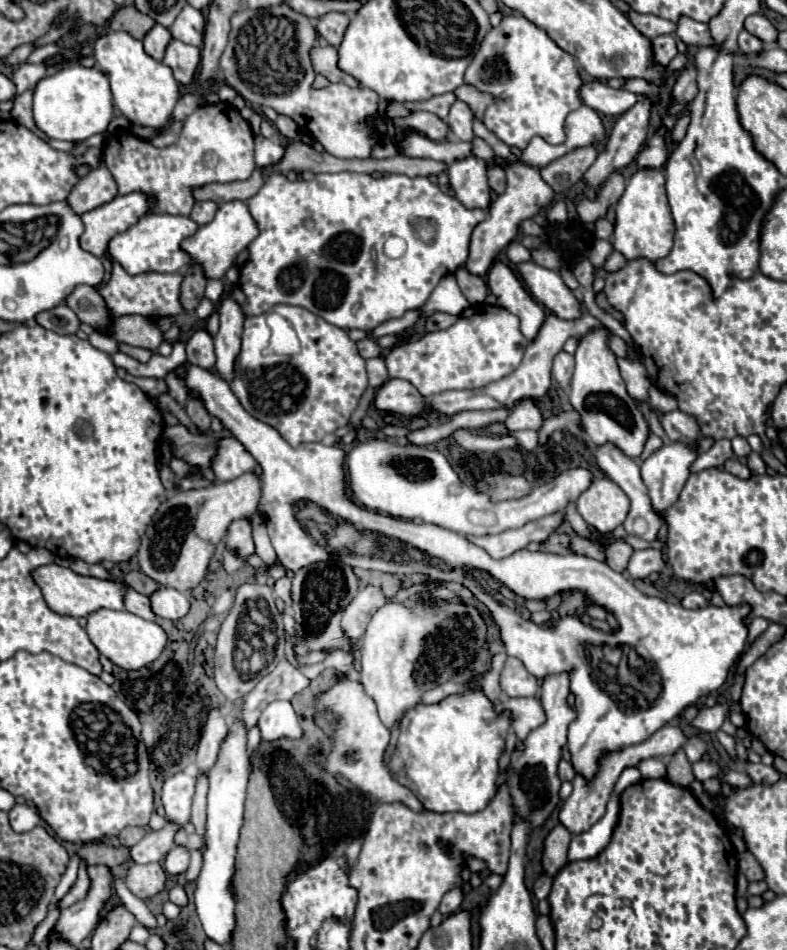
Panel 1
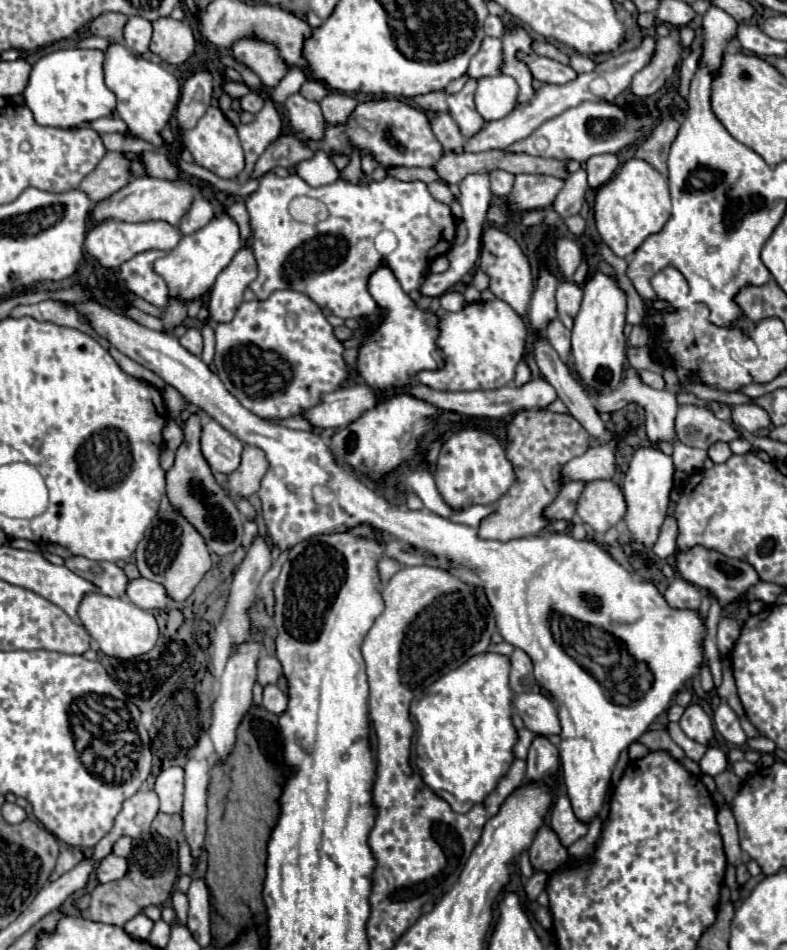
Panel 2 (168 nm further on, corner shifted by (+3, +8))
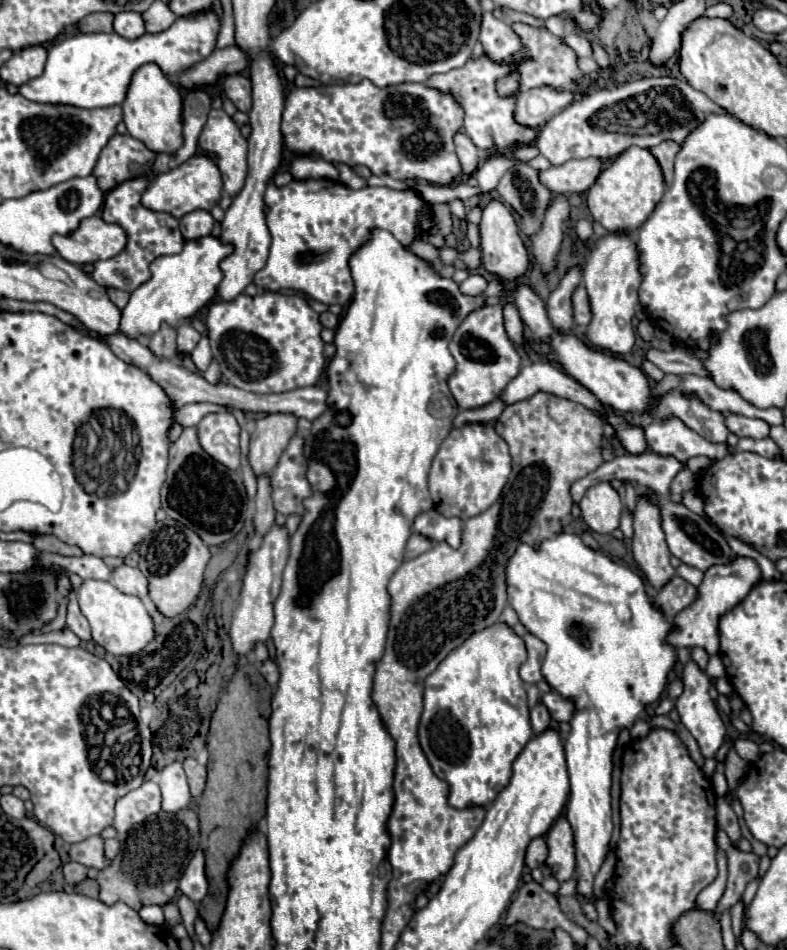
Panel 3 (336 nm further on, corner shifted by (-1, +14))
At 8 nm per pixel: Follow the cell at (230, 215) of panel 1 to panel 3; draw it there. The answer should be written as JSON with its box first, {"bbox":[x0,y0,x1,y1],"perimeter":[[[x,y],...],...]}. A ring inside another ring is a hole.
{"bbox":[121,234,233,338],"perimeter":[[[209,234],[197,240],[187,240],[179,254],[159,256],[151,262],[151,280],[141,284],[133,294],[129,304],[123,308],[121,332],[131,338],[143,338],[159,330],[161,324],[179,324],[195,316],[205,304],[209,304],[217,292],[217,286],[223,278],[219,262],[233,254],[233,244],[223,242],[221,238]]]}

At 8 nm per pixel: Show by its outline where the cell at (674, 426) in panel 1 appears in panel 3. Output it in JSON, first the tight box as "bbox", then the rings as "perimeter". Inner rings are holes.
{"bbox":[725,414,769,438],"perimeter":[[[725,414],[725,426],[729,432],[737,434],[739,438],[749,436],[749,438],[765,438],[769,434],[769,424],[757,418],[747,418],[739,414]]]}

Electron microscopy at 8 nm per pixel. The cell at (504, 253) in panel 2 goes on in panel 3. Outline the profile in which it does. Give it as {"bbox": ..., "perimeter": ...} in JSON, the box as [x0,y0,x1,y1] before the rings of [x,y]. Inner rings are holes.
{"bbox":[479,200,529,284],"perimeter":[[[491,200],[483,208],[479,232],[481,232],[481,264],[489,274],[493,274],[497,280],[501,280],[505,284],[515,284],[517,278],[521,278],[521,274],[527,274],[527,270],[529,270],[527,248],[523,244],[523,238],[519,234],[515,218],[501,202]]]}

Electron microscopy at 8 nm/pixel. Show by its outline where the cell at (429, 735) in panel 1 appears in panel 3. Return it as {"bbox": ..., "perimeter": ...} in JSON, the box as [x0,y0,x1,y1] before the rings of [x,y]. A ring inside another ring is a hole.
{"bbox":[419,624,533,808],"perimeter":[[[495,624],[495,628],[487,628],[487,632],[475,632],[471,640],[465,640],[459,648],[455,648],[455,652],[451,652],[451,656],[447,656],[425,680],[425,710],[419,724],[419,742],[429,764],[433,766],[433,772],[441,780],[449,782],[449,804],[453,808],[465,808],[469,804],[489,806],[499,790],[509,784],[513,760],[533,736],[527,694],[523,680],[519,680],[519,666],[525,658],[527,652],[523,648],[523,640],[515,636],[507,624]]]}

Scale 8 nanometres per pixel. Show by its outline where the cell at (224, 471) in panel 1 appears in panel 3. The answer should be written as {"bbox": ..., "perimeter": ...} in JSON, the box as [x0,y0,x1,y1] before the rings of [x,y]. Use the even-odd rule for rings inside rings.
{"bbox":[197,414,239,470],"perimeter":[[[209,414],[197,424],[197,432],[199,444],[209,456],[231,470],[239,468],[239,424],[233,414]]]}

